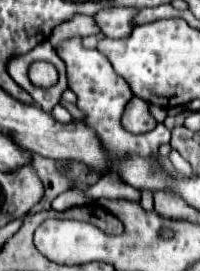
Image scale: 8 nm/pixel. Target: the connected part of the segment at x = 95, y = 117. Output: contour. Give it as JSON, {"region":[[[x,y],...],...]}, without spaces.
{"region":[[[70,37],[68,41],[62,41],[56,47],[56,53],[66,63],[68,87],[78,95],[78,107],[88,115],[86,123],[98,133],[98,137],[102,139],[104,147],[108,147],[111,159],[123,159],[128,157],[128,153],[154,155],[156,159],[160,159],[166,165],[167,173],[181,179],[182,176],[172,167],[168,157],[158,155],[158,145],[170,141],[170,133],[162,123],[158,123],[154,127],[154,131],[142,133],[142,135],[134,135],[134,133],[122,129],[122,115],[124,115],[124,109],[126,109],[126,101],[132,99],[132,91],[130,91],[128,83],[114,71],[112,63],[108,63],[106,55],[102,55],[98,49],[84,47],[82,37]]]}

